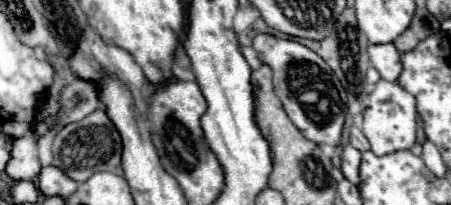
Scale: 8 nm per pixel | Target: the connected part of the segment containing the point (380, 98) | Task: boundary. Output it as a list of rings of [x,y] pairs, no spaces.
[[[379,80],[375,90],[369,94],[369,106],[363,118],[363,134],[371,144],[371,152],[377,156],[385,156],[397,150],[409,150],[415,144],[415,126],[417,126],[417,112],[415,112],[415,98],[405,92],[397,82]]]

